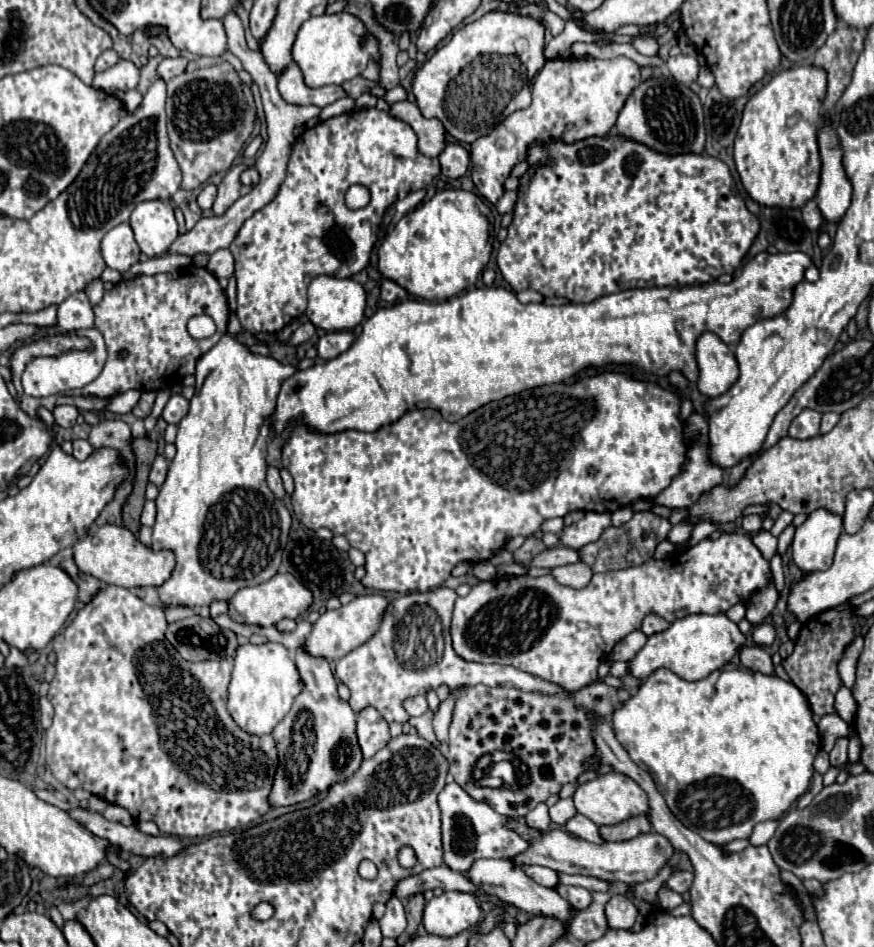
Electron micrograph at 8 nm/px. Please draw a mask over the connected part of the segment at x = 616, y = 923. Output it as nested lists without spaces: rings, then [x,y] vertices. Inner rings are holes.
[[[615,895],[605,905],[605,917],[611,929],[631,929],[637,919],[637,907],[625,895]]]

